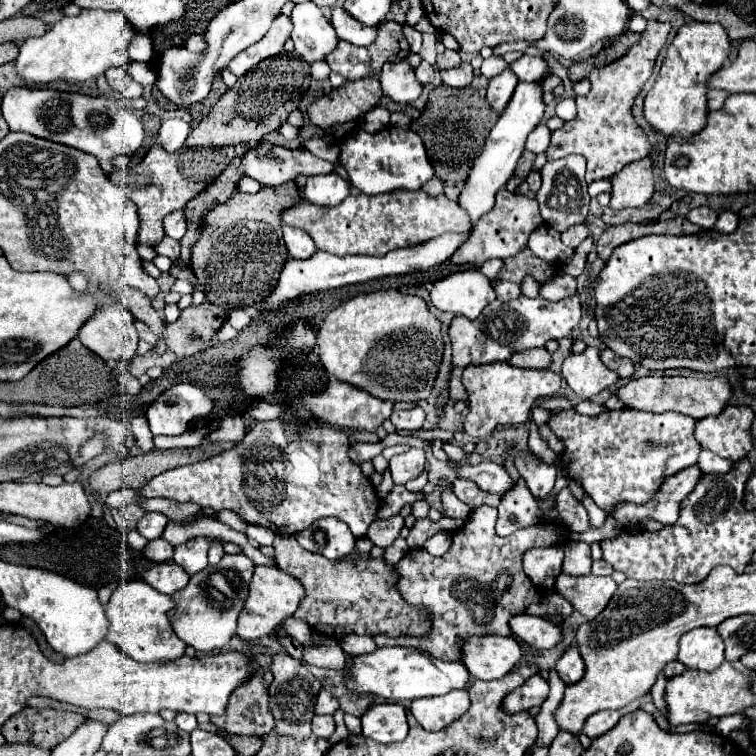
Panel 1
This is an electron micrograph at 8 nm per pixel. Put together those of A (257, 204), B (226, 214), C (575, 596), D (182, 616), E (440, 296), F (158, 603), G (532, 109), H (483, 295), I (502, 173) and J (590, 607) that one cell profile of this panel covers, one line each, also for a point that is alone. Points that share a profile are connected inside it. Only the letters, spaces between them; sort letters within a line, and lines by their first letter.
A B
C J
D
E H
F
G I

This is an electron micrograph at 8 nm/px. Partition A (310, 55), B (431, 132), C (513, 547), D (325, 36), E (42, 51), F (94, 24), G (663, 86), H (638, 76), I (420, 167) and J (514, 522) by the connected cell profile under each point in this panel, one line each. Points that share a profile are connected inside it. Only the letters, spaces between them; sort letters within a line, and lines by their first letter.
A D
B
C
E F
G
H
I
J

